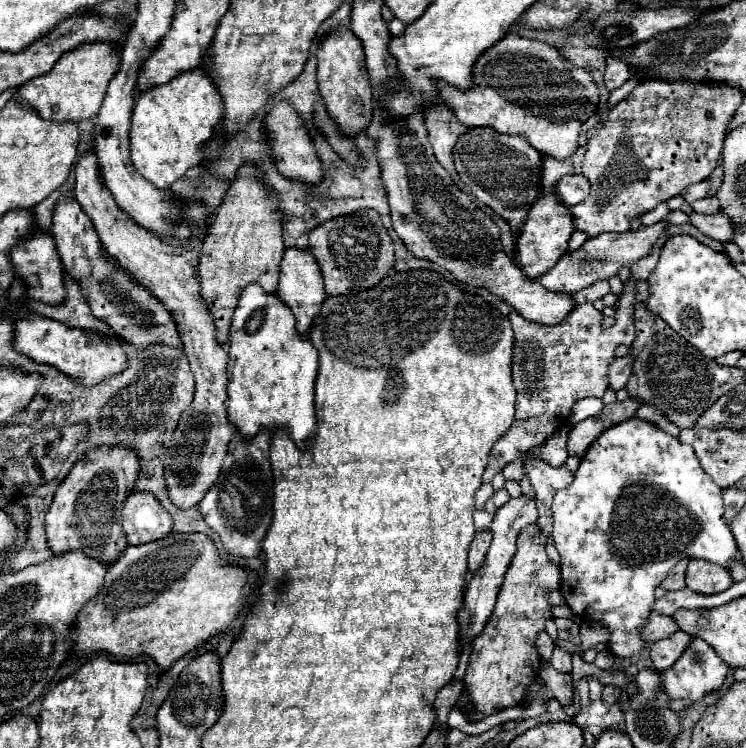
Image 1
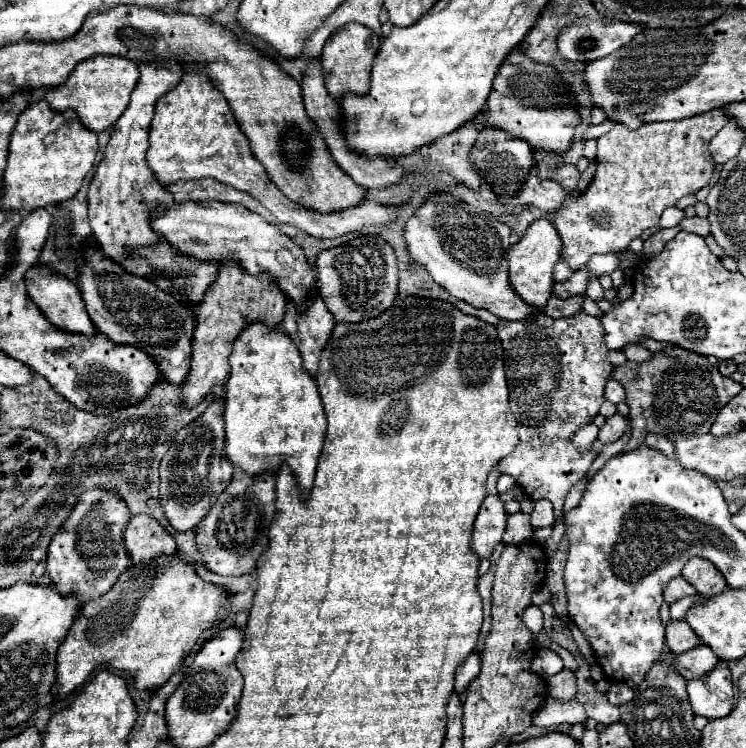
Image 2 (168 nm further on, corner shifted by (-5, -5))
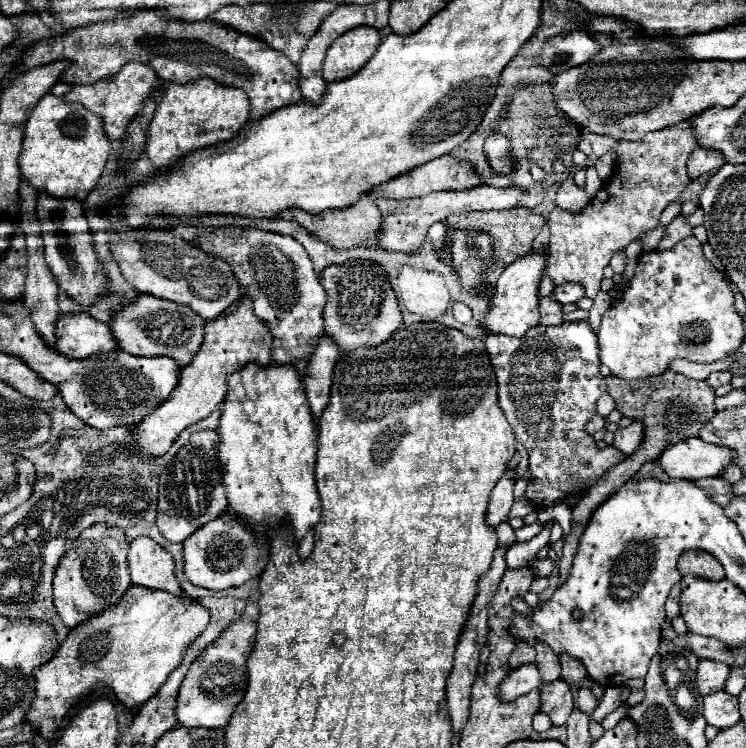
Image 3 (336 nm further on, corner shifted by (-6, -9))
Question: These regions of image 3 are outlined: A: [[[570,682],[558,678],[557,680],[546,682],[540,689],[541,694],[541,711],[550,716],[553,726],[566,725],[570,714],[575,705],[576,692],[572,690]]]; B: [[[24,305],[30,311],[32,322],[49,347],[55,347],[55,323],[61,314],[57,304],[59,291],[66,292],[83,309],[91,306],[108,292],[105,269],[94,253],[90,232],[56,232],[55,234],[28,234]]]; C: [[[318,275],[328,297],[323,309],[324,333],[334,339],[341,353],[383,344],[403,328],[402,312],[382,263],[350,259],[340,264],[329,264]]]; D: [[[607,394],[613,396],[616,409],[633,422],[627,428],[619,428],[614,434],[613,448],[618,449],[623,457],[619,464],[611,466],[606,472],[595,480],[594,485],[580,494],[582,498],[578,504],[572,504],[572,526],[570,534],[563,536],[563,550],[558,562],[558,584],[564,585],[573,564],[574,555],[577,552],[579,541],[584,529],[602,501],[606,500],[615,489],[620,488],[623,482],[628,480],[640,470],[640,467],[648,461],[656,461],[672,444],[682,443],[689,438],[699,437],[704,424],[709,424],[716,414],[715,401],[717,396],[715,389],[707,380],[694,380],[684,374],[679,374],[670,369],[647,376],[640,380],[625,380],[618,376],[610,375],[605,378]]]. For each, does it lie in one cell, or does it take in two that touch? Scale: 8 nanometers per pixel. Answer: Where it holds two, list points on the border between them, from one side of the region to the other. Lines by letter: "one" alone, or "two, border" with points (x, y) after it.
A: one
B: two, border (43, 234), (42, 243), (45, 262), (54, 276), (59, 290)
C: one
D: two, border (633, 420), (635, 419), (642, 426), (642, 438), (634, 450), (626, 456)

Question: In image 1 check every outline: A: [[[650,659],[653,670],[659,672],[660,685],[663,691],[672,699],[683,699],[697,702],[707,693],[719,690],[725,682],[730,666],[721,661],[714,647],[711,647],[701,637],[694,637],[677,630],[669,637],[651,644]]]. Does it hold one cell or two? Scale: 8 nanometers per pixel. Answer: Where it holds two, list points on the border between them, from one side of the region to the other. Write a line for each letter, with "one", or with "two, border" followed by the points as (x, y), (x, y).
A: two, border (691, 636), (685, 649), (675, 661), (668, 668), (659, 672)

